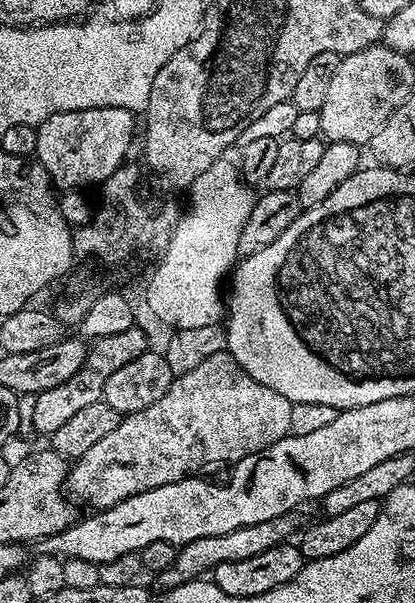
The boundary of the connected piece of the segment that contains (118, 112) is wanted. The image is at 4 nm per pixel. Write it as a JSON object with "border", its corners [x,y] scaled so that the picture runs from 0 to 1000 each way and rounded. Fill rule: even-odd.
{"border":[[[224,177],[200,184],[147,184],[92,206],[87,216],[87,247],[82,257],[89,269],[120,290],[120,300],[140,313],[217,313],[217,308],[255,302],[280,280],[296,275],[304,255],[313,250],[313,235],[323,231],[325,186],[296,177]]]}

